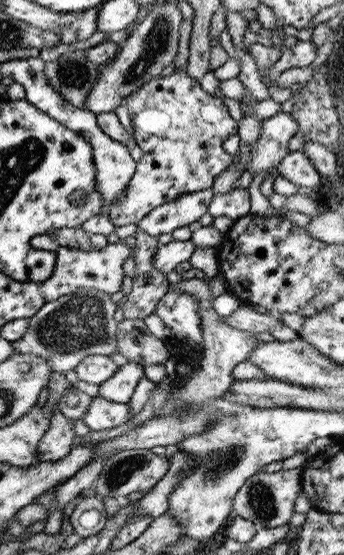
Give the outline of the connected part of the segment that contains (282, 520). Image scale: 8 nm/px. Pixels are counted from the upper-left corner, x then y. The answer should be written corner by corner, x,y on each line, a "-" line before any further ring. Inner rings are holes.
299,469
280,470
273,473
259,470
253,473
243,481
243,484
234,494
232,509
235,510
235,516
243,518
243,520
249,520
257,529
287,525
290,516
294,513
294,500
301,487
300,477

